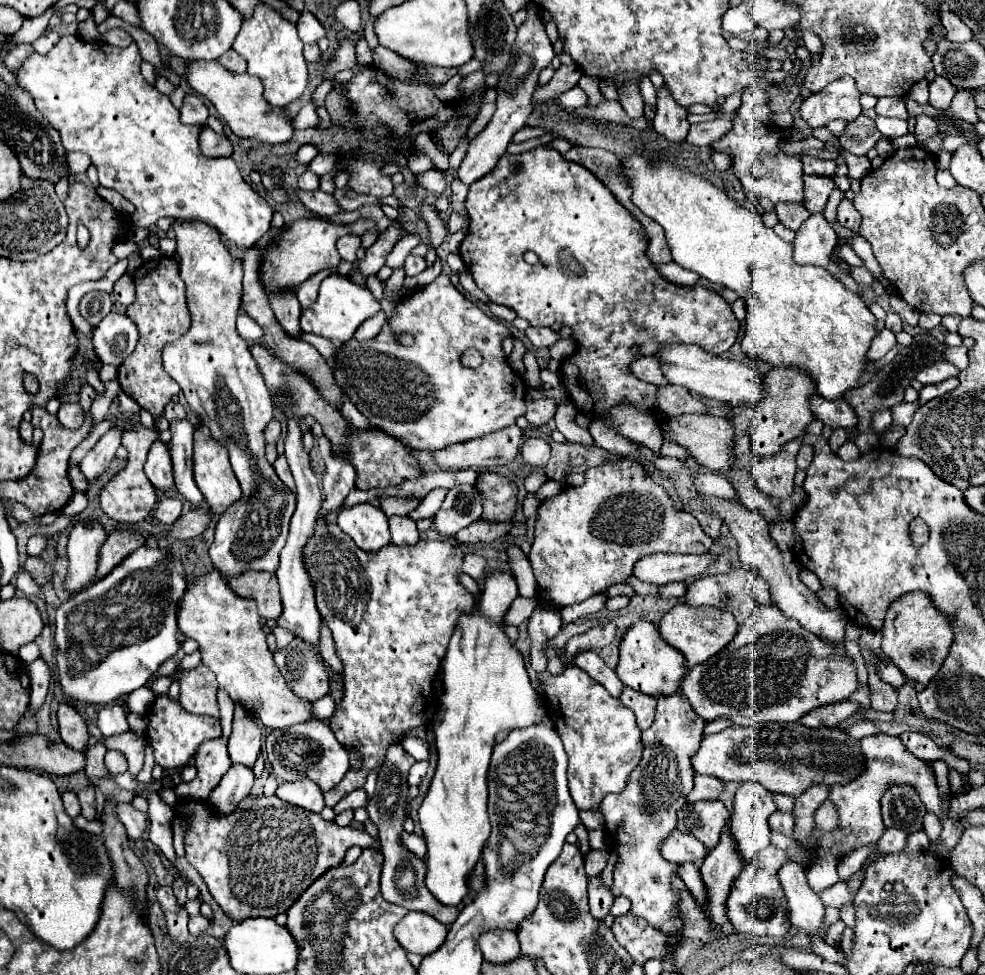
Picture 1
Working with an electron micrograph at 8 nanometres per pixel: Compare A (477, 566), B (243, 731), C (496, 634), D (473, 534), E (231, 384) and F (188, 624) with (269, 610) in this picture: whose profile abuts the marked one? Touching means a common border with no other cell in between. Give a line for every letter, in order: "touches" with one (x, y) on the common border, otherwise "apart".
A: apart
B: apart
C: apart
D: apart
E: touches (251, 570)
F: touches (244, 597)

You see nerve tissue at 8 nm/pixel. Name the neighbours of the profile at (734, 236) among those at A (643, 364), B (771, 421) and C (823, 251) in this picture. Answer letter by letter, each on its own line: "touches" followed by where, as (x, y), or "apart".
A: apart
B: touches (803, 371)
C: touches (823, 267)

